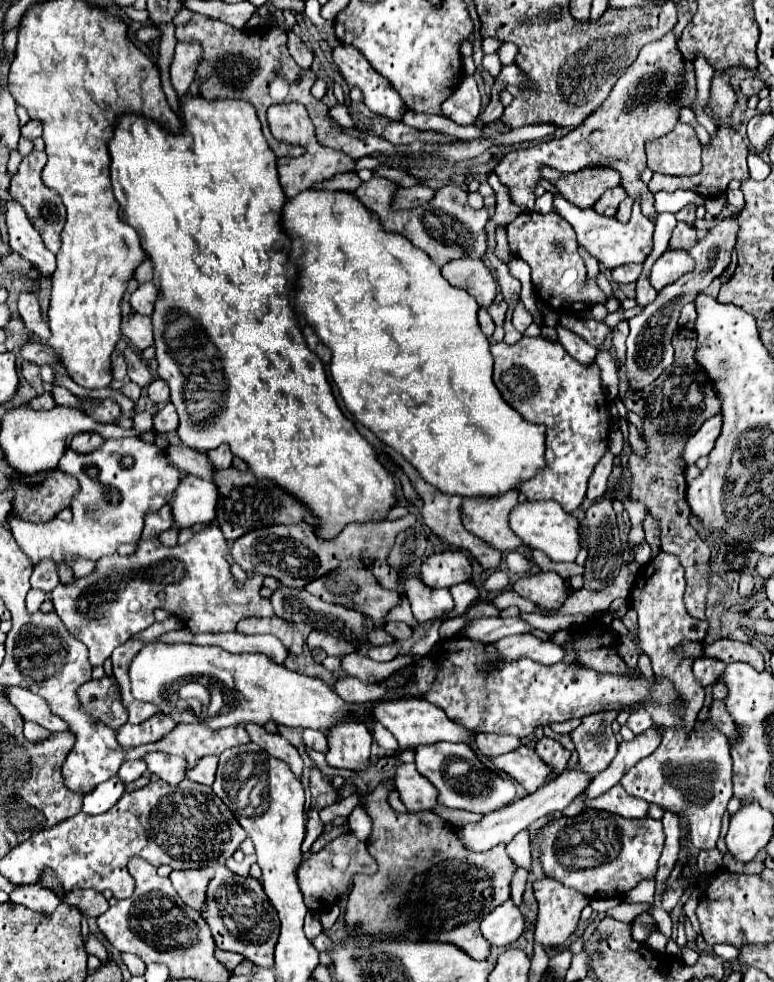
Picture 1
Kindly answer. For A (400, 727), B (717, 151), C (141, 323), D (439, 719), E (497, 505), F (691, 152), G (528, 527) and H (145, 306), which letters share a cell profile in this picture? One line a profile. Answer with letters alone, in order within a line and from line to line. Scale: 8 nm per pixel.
A D
B
C
E
F
G
H

